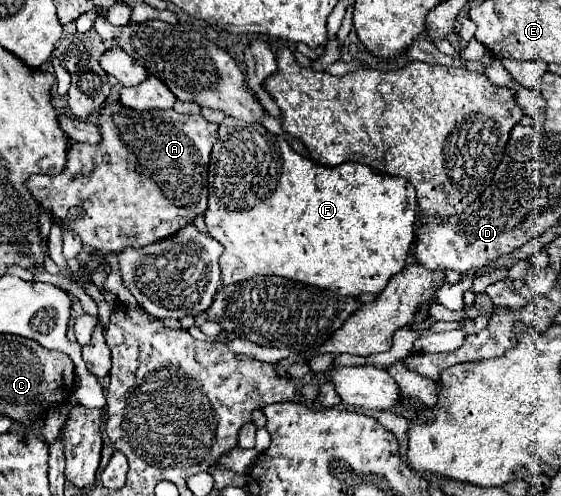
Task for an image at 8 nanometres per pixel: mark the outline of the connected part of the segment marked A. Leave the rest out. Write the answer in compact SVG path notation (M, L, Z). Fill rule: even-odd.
M112 101L100 113L100 131L100 145L76 143L70 147L64 173L28 179L28 189L36 201L50 209L58 221L74 229L86 245L100 253L120 253L126 247L142 249L176 235L180 229L194 223L198 215L206 213L208 163L210 149L218 139L218 125L208 123L202 115L178 115L174 109L140 113Z

